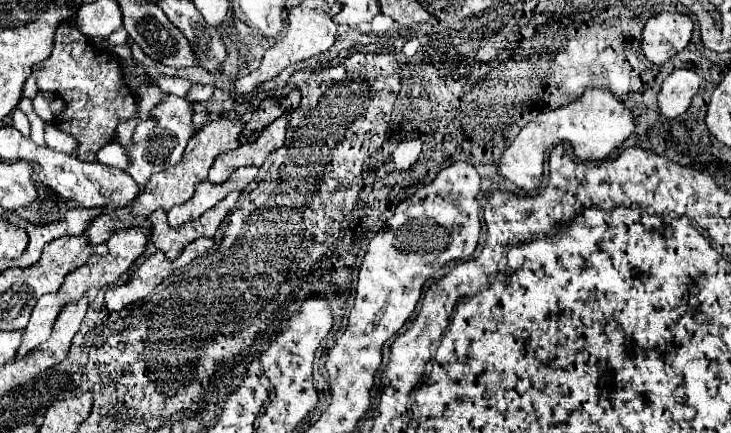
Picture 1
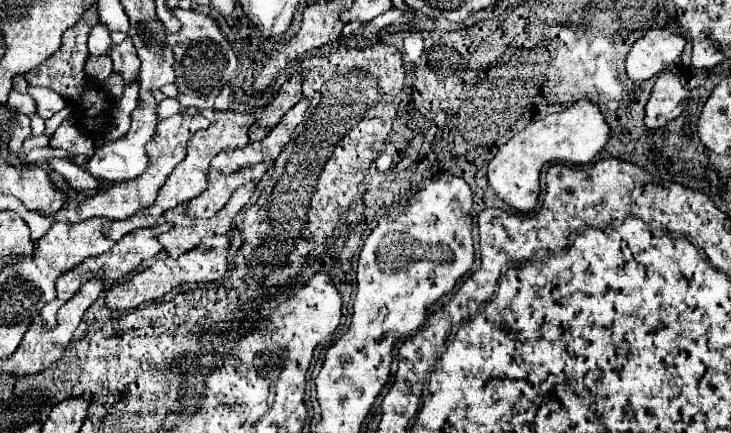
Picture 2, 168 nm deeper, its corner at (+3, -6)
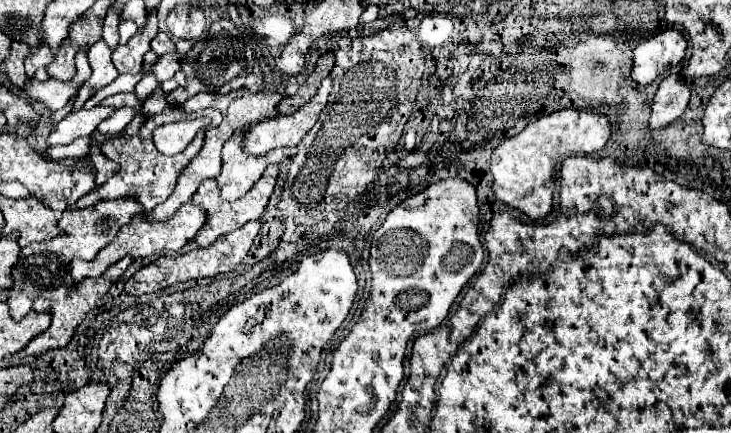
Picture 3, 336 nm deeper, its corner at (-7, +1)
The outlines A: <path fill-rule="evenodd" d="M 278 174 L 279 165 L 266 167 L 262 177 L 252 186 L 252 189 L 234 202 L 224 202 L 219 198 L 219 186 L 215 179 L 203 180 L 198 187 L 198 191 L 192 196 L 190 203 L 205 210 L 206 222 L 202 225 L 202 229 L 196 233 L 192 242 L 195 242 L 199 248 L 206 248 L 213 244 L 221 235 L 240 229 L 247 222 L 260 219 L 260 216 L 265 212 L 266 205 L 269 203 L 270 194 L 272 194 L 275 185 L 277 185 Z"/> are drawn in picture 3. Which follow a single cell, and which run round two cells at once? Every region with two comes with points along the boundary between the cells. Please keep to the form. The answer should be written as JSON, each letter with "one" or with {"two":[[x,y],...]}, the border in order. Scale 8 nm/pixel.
{"A":"one"}

